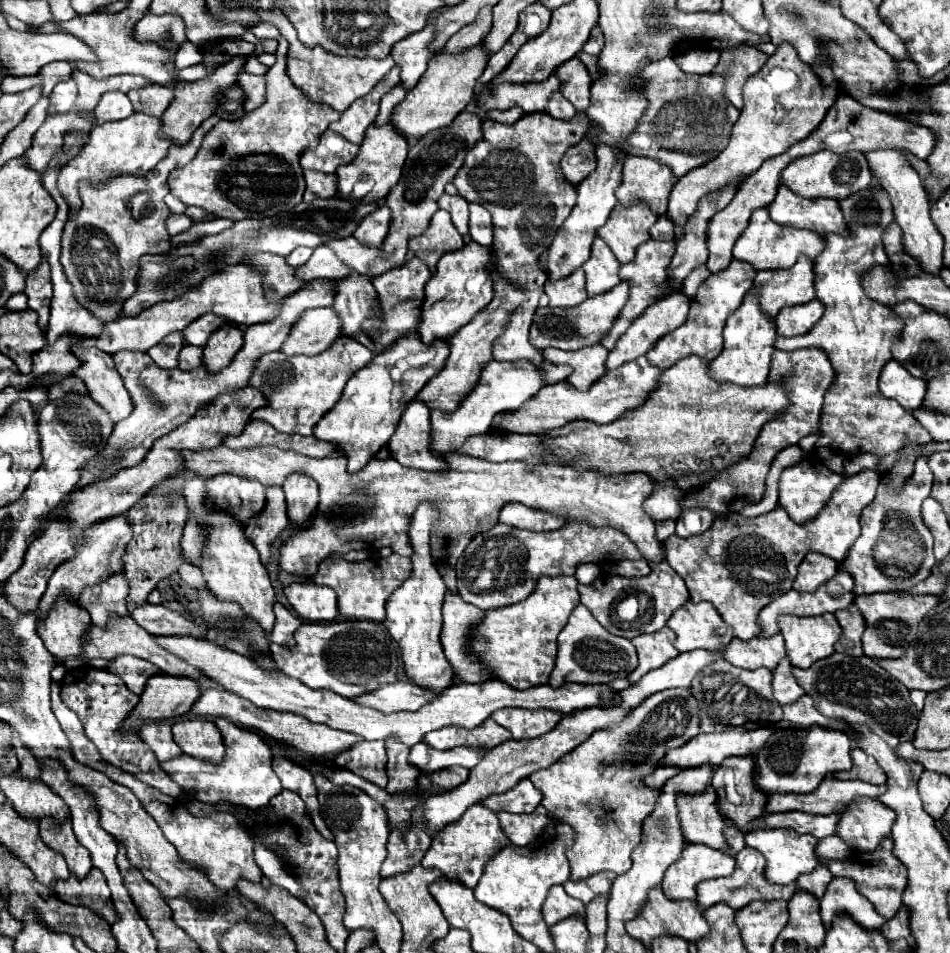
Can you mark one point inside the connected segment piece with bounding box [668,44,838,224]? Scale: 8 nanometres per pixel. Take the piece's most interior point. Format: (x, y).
(779, 109)

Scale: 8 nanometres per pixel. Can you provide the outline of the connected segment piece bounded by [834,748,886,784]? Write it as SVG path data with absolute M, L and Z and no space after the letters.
M856 748L852 752L852 760L854 760L854 766L850 770L834 774L838 780L862 780L868 784L884 784L886 782L886 772L878 766L878 762L874 758L864 754L860 748Z

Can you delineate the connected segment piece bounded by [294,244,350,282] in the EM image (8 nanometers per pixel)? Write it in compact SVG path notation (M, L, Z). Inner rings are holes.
M318 246L312 254L312 258L294 270L294 276L300 280L340 280L350 274L350 268L336 258L336 254L328 246Z

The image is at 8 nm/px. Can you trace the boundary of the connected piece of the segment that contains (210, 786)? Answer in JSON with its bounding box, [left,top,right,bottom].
[162,718,282,808]

